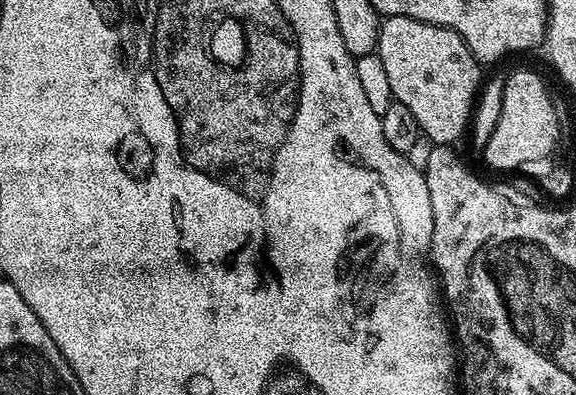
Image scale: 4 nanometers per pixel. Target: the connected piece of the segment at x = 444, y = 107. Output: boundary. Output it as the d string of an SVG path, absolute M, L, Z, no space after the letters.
M388 16L382 20L377 53L380 62L384 62L384 71L388 73L388 83L392 85L395 101L412 110L412 118L416 118L419 133L430 139L430 143L435 146L457 145L457 140L462 135L465 137L471 127L471 116L480 93L480 61L468 50L460 34L444 26L420 22L416 18Z

